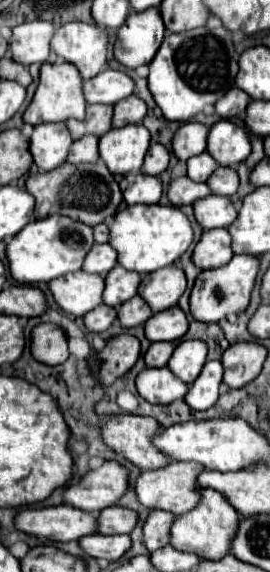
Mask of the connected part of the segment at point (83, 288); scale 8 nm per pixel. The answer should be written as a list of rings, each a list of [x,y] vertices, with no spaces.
[[[86,271],[62,275],[48,283],[58,307],[70,315],[82,317],[90,309],[102,305],[104,279]]]

